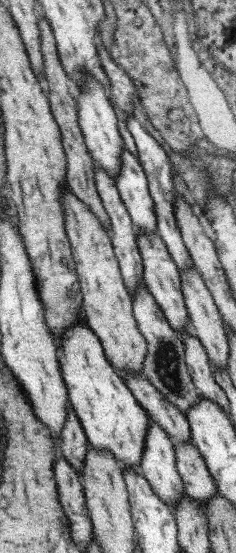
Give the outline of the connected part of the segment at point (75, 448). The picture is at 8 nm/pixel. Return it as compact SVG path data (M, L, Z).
M69 404L67 409L67 420L61 430L59 444L59 455L65 457L68 463L82 476L84 458L88 449L88 438L84 428Z

